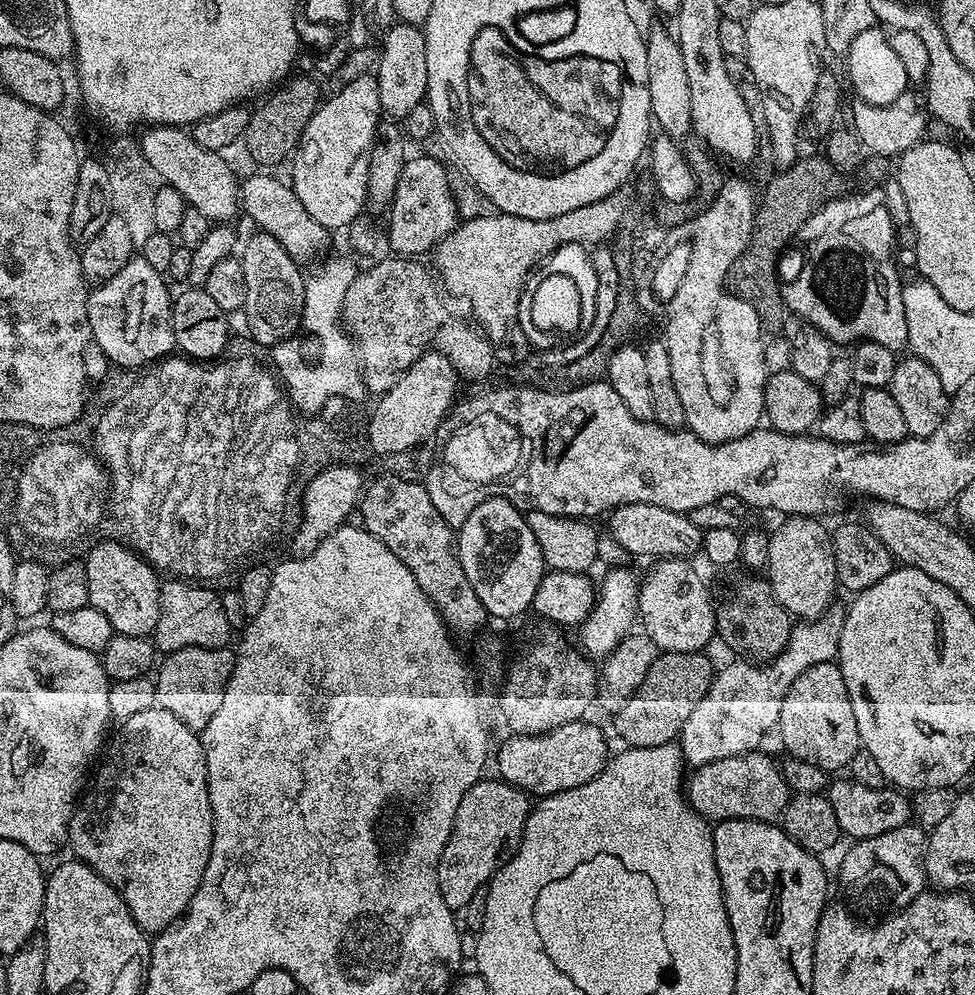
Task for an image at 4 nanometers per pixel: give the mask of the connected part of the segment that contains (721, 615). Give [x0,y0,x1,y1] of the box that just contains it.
[717,578,794,662]

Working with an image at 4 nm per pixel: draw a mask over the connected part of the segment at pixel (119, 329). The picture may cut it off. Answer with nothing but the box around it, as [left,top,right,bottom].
[88,258,173,368]

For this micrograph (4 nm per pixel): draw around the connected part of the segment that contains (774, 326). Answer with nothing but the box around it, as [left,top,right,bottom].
[725,154,839,336]

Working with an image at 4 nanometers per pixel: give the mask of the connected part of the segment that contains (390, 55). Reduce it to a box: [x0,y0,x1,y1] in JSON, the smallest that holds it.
[374,22,428,121]

